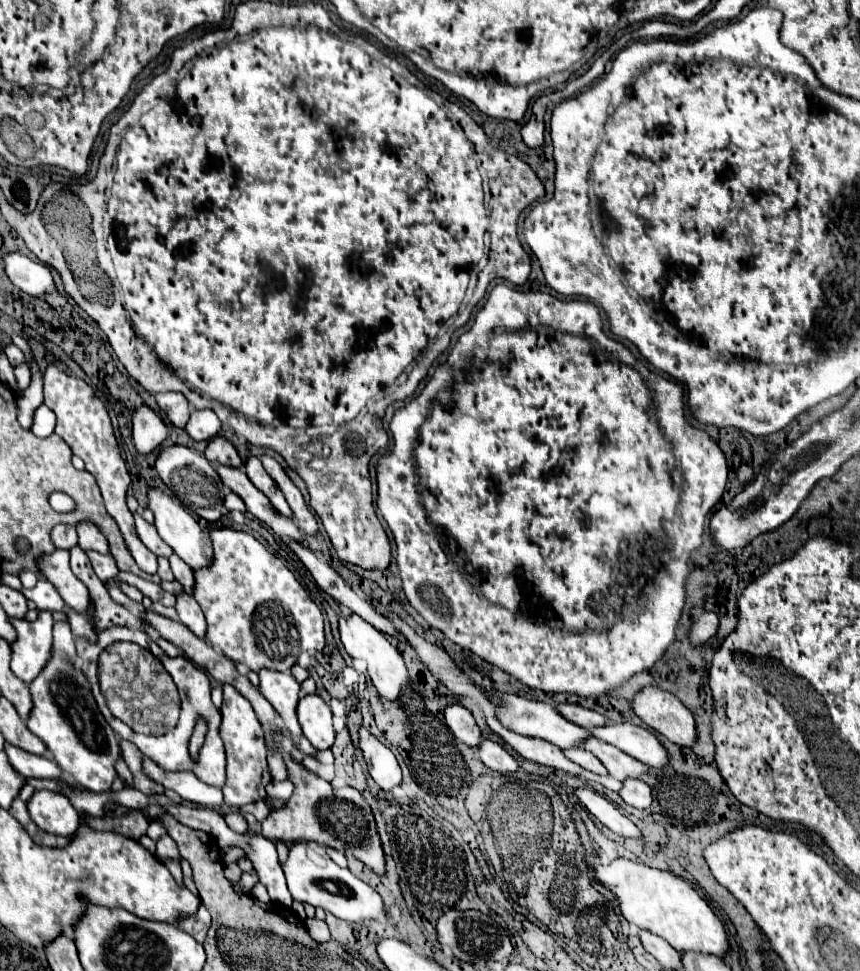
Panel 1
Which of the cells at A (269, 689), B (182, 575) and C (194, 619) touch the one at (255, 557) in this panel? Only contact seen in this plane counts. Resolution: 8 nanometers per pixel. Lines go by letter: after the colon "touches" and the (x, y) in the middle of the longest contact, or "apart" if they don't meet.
A: touches (273, 670)
B: touches (194, 582)
C: touches (202, 613)

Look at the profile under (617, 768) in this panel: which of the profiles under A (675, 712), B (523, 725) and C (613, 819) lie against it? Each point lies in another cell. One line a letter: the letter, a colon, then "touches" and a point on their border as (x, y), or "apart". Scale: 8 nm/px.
A: apart
B: touches (582, 740)
C: apart

